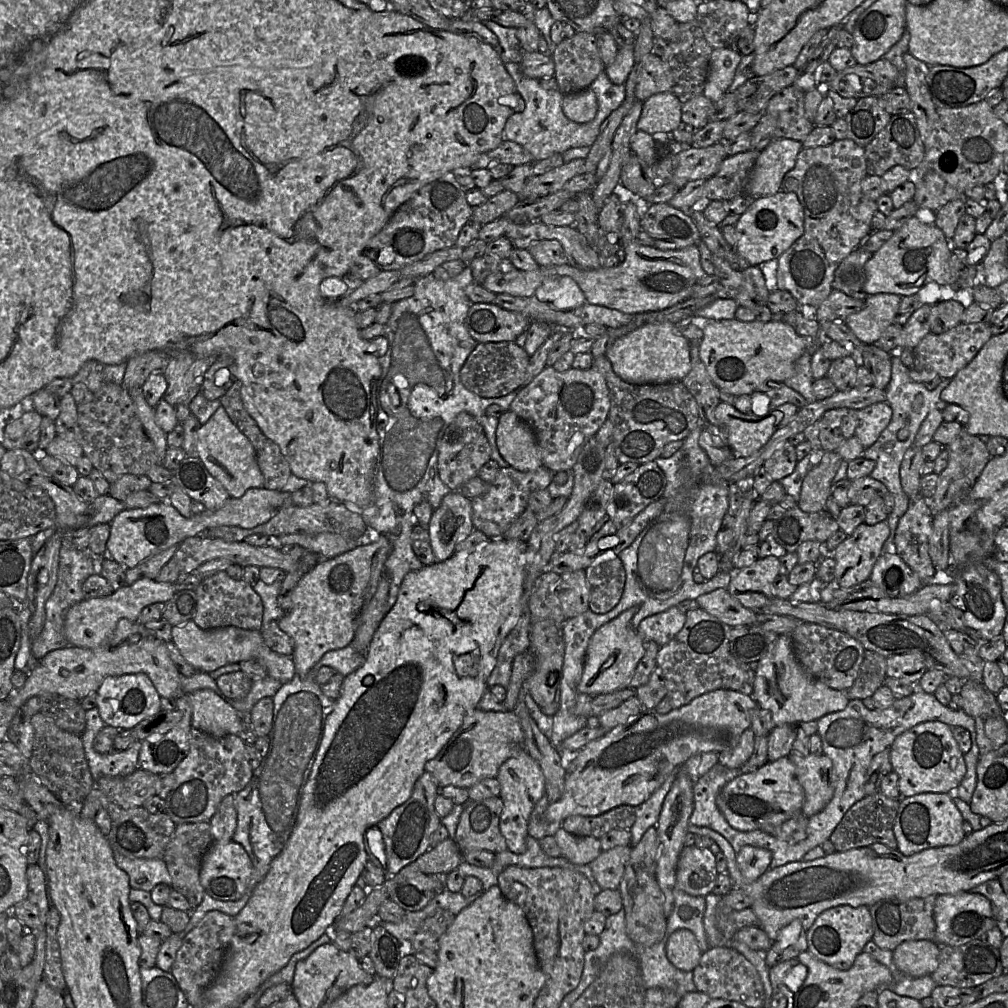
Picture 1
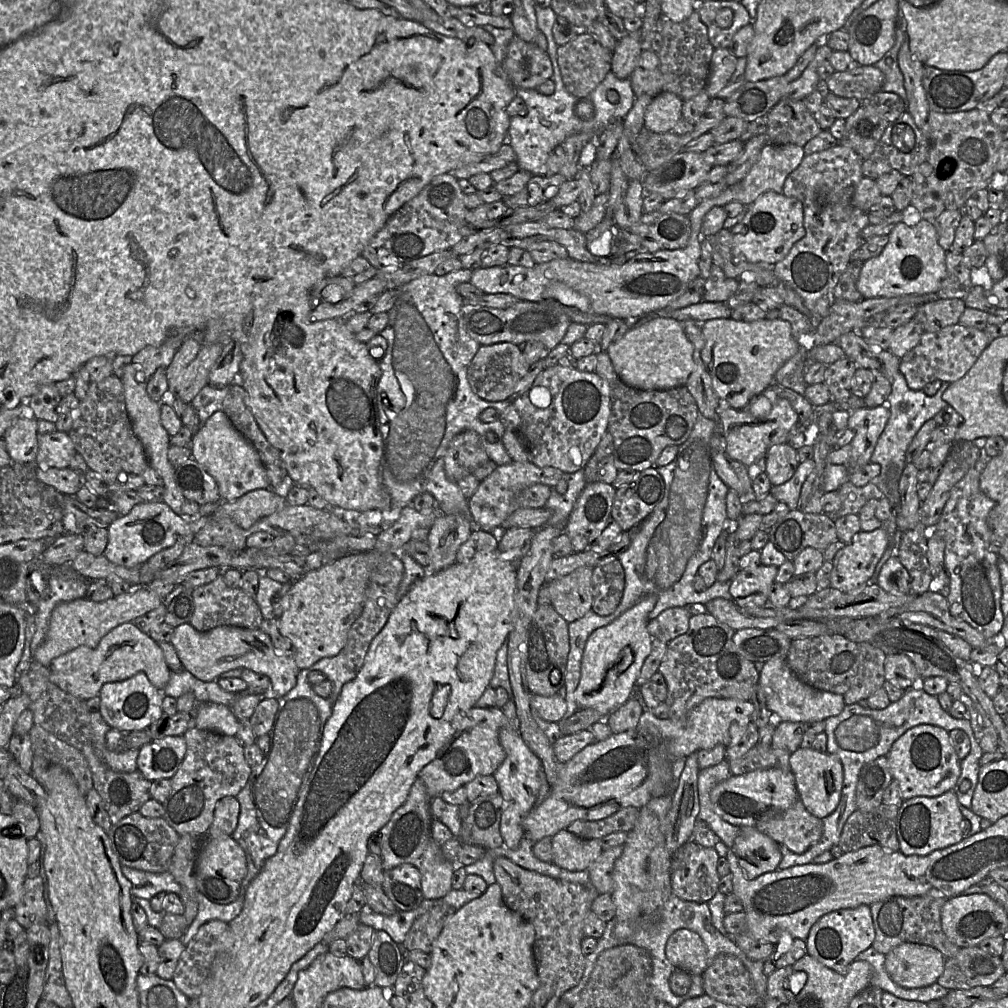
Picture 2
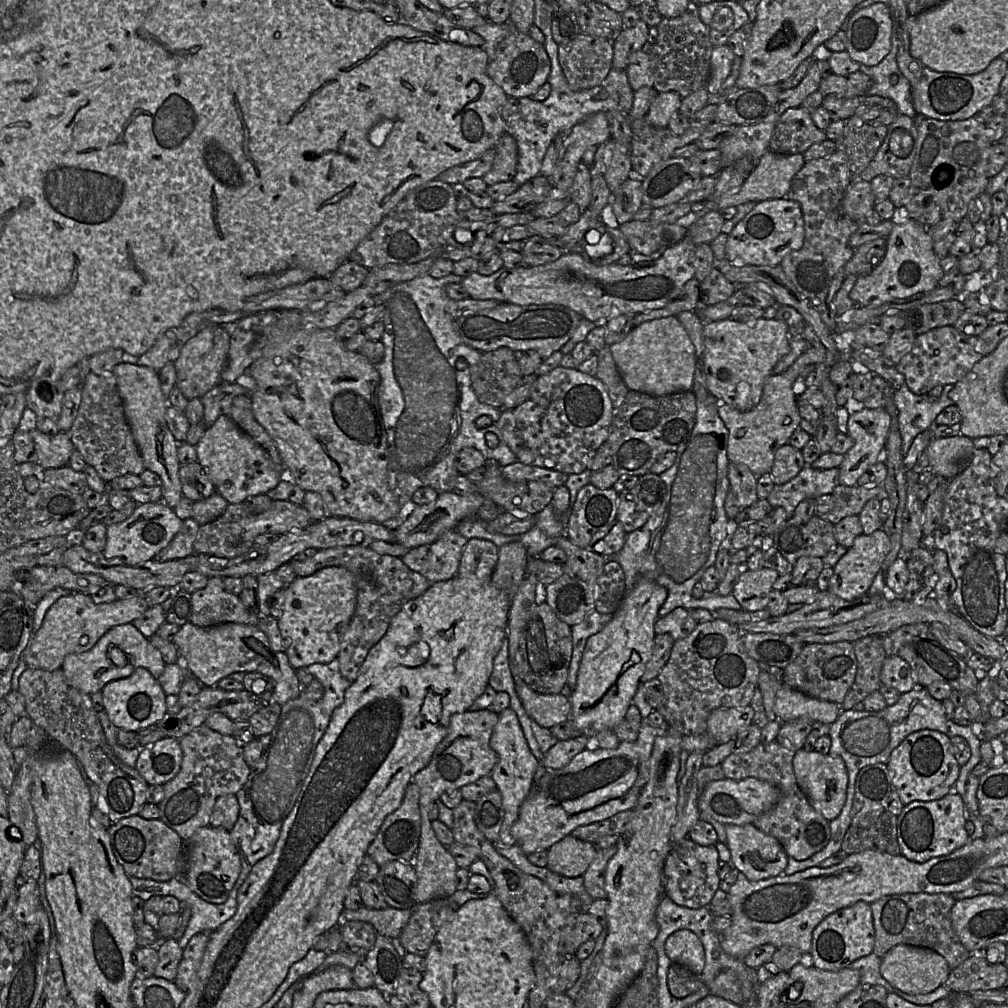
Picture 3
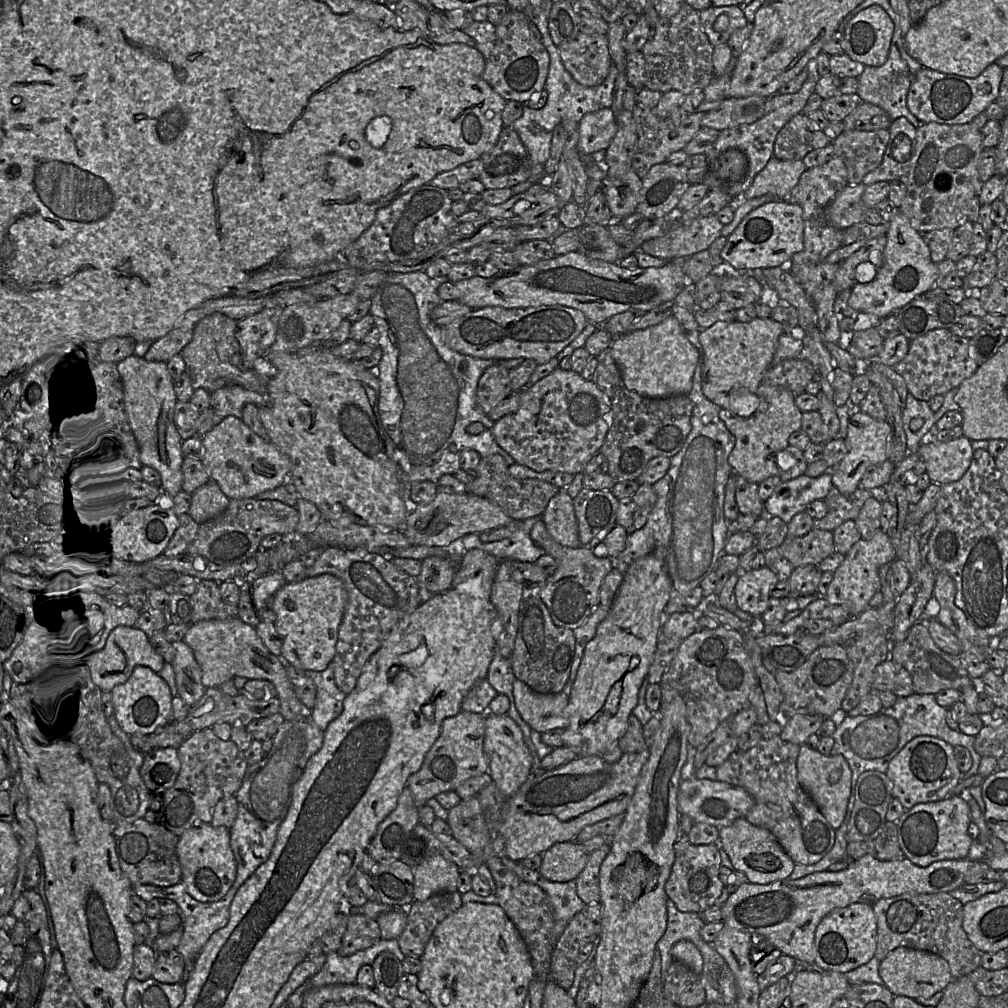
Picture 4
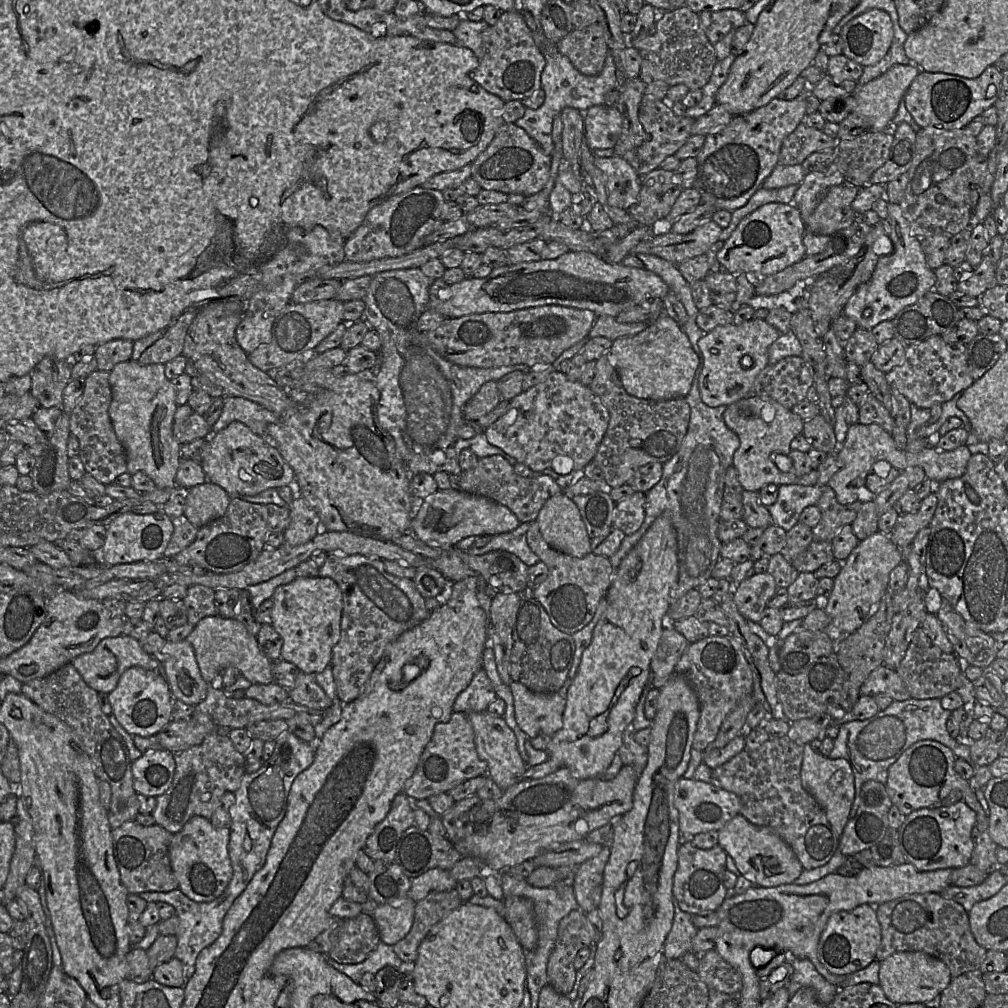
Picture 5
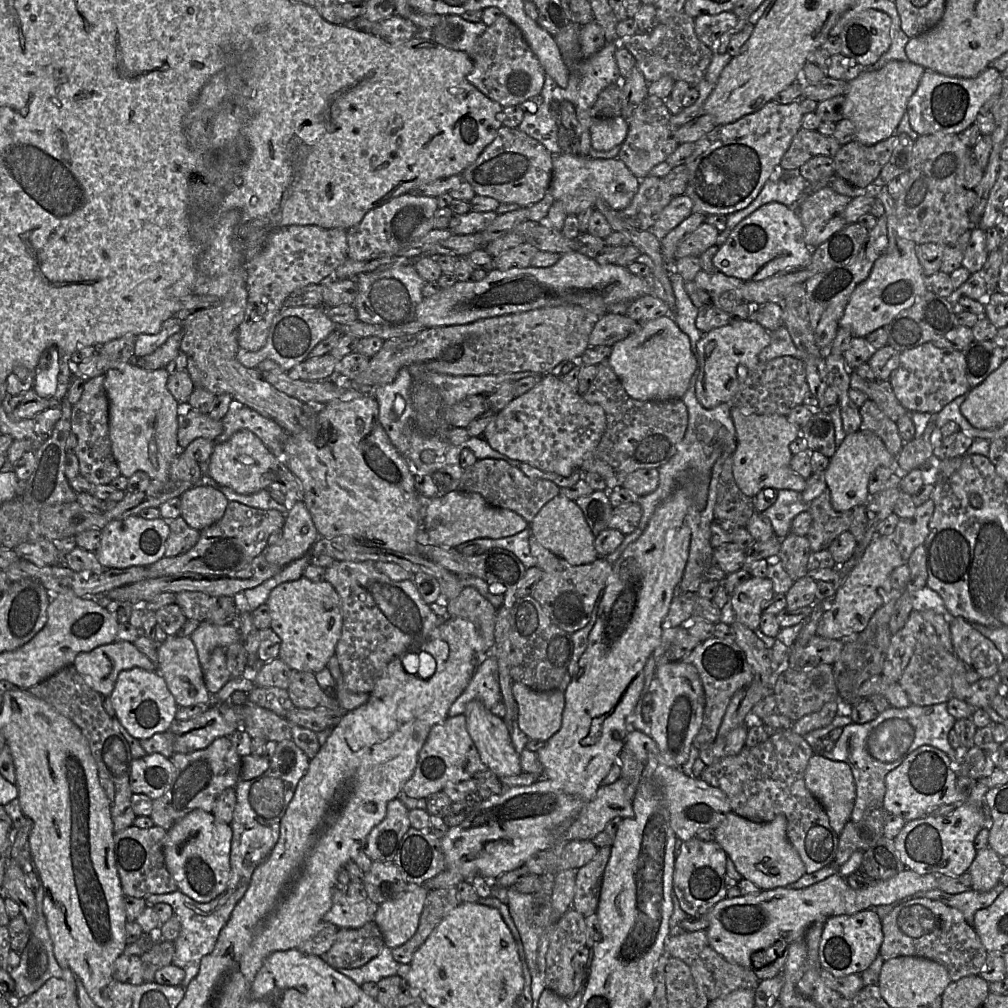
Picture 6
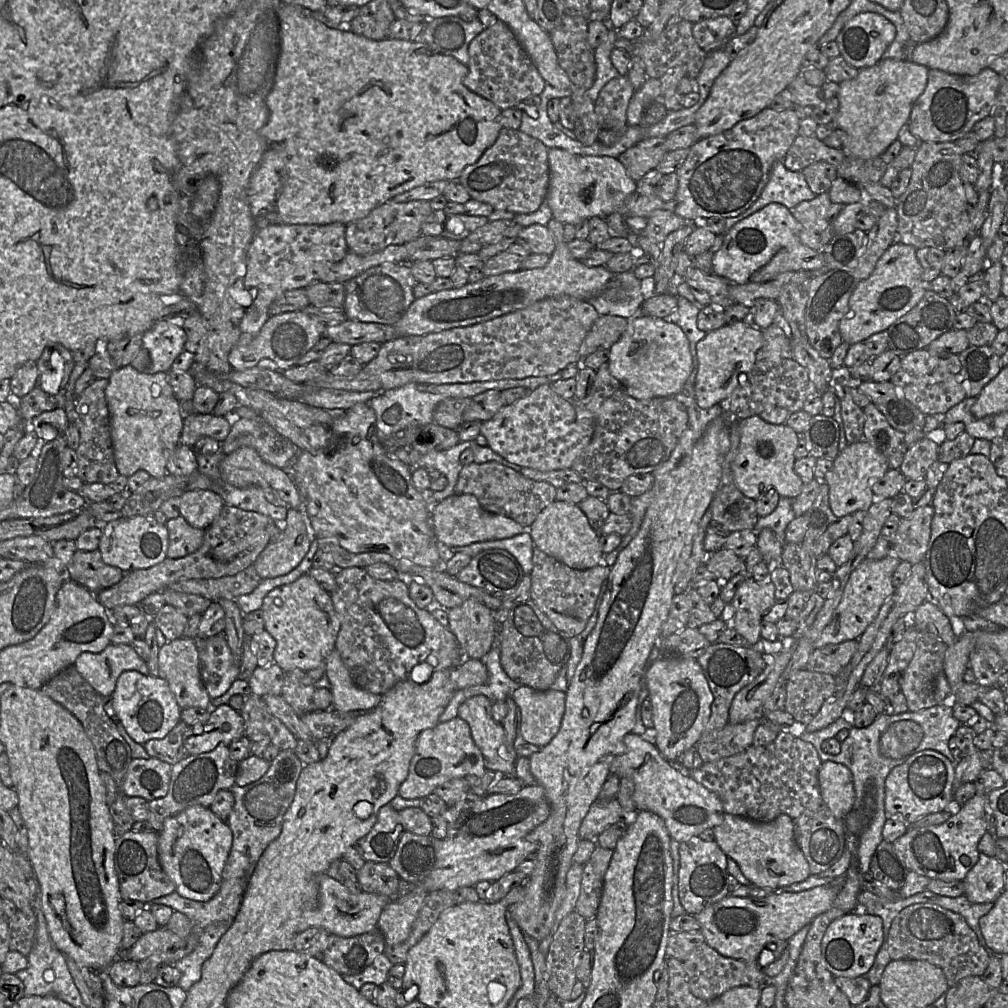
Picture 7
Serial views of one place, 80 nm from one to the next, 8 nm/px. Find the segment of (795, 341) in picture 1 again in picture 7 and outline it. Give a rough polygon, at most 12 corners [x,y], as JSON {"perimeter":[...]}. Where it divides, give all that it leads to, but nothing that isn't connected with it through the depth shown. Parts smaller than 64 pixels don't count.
{"perimeter":[[743,321],[696,344],[695,400],[725,404],[756,363],[762,329]]}

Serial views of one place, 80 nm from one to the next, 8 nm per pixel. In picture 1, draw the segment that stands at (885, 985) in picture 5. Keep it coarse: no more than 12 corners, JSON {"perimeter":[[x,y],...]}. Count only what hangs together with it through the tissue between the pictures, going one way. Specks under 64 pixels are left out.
{"perimeter":[[909,940],[893,950],[893,962],[912,977],[931,975],[940,945]]}

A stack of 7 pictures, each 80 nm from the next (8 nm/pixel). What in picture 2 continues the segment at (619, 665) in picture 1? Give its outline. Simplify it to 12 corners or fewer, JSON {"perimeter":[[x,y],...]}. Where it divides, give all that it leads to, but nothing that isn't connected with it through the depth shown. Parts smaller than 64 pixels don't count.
{"perimeter":[[646,595],[589,636],[579,709],[608,716],[651,652]]}

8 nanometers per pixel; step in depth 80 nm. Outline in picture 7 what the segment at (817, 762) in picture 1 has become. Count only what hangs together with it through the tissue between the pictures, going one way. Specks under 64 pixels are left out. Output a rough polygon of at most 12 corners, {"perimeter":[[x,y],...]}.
{"perimeter":[[824,761],[821,796],[843,820],[853,808],[852,773],[844,764]]}

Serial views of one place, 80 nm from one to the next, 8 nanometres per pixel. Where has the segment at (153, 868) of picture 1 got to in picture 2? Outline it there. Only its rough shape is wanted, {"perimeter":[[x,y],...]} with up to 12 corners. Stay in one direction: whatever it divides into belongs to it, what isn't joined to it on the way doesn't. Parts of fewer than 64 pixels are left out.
{"perimeter":[[127,866],[132,897],[150,900],[159,892],[181,892],[169,871],[153,873]]}

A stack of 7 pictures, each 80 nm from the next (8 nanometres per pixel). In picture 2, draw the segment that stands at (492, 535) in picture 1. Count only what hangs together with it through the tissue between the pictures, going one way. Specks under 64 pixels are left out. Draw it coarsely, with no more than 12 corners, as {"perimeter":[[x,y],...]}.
{"perimeter":[[531,462],[498,466],[468,501],[485,532],[499,531],[533,484],[555,488],[564,472]]}

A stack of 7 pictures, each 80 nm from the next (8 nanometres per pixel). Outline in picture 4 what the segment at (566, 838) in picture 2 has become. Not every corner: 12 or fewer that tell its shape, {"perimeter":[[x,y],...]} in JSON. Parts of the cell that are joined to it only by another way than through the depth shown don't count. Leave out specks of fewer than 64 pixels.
{"perimeter":[[559,842],[542,854],[541,876],[575,880],[589,854],[581,842]]}

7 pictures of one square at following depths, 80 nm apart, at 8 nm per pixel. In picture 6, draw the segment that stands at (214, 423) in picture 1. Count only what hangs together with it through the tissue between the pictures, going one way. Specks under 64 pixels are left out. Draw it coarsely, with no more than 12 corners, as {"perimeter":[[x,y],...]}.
{"perimeter":[[242,429],[215,443],[206,473],[239,494],[301,485]]}

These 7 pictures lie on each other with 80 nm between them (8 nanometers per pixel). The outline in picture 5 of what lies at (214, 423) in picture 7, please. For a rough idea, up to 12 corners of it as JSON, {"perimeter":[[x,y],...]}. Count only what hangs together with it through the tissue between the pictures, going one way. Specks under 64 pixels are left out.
{"perimeter":[[188,404],[178,405],[173,433],[181,445],[213,430]]}

